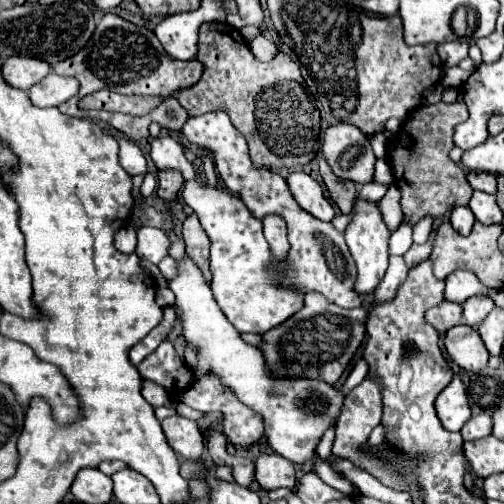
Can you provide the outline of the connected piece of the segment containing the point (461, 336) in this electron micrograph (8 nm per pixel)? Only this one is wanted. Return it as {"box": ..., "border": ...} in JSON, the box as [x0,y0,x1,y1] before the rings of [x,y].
{"box":[443,324,489,372],"border":[[[459,324],[447,330],[443,344],[451,360],[465,370],[477,372],[477,370],[483,370],[489,362],[489,352],[477,328],[471,328],[467,324]]]}

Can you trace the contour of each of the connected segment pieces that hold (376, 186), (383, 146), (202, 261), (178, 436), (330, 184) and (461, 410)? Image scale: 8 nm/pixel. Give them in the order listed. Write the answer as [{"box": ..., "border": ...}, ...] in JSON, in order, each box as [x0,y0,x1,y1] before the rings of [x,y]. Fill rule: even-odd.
[{"box":[359,182,387,202],"border":[[[371,182],[371,184],[361,186],[359,196],[361,196],[361,198],[369,198],[369,200],[377,200],[377,202],[379,202],[379,200],[385,196],[385,192],[387,192],[387,186],[385,186],[385,184]]]},{"box":[369,134,389,158],"border":[[[373,134],[369,138],[369,142],[371,142],[373,152],[375,152],[377,158],[385,158],[387,156],[387,152],[389,152],[389,140],[385,138],[385,134]]]},{"box":[183,214,211,280],"border":[[[189,214],[183,222],[183,240],[187,246],[187,254],[195,260],[195,264],[203,270],[205,278],[211,280],[209,272],[209,236],[203,232],[199,218],[195,214]]]},{"box":[161,414,203,460],"border":[[[173,414],[169,418],[165,418],[161,422],[161,428],[167,436],[167,442],[169,446],[189,458],[189,460],[199,460],[201,458],[201,452],[203,452],[203,434],[197,426],[197,422],[193,420],[187,420],[179,414]]]},{"box":[321,160,357,214],"border":[[[321,160],[321,176],[323,176],[323,182],[325,182],[329,194],[331,194],[331,200],[339,206],[339,210],[343,214],[349,214],[353,210],[353,200],[357,196],[355,184],[351,180],[337,178],[325,160]]]},{"box":[435,376,471,432],"border":[[[455,376],[449,386],[443,388],[443,392],[437,396],[435,410],[443,428],[451,432],[459,432],[463,424],[471,418],[471,408],[459,376]]]}]

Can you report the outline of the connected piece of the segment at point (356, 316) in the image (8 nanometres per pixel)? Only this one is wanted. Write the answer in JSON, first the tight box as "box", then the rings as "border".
{"box":[261,292,371,384],"border":[[[307,292],[305,306],[295,316],[291,316],[291,320],[283,322],[263,336],[265,344],[261,346],[261,350],[271,372],[277,376],[321,378],[327,384],[335,384],[363,342],[369,312],[371,306],[345,310],[329,302],[319,292]]]}

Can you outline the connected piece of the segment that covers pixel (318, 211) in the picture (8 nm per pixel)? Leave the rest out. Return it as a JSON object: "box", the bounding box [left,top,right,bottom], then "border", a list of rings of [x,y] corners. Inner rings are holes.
{"box":[285,172,335,222],"border":[[[293,172],[285,180],[287,180],[287,186],[291,190],[291,196],[295,198],[295,202],[303,210],[317,216],[319,220],[331,222],[331,218],[335,216],[335,210],[333,210],[331,202],[325,198],[323,188],[309,174]]]}

